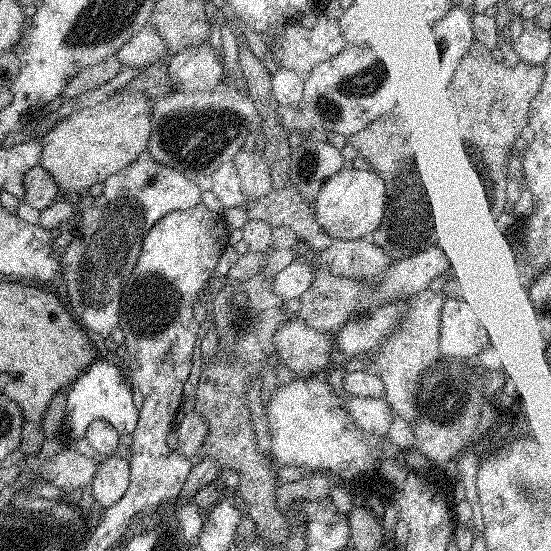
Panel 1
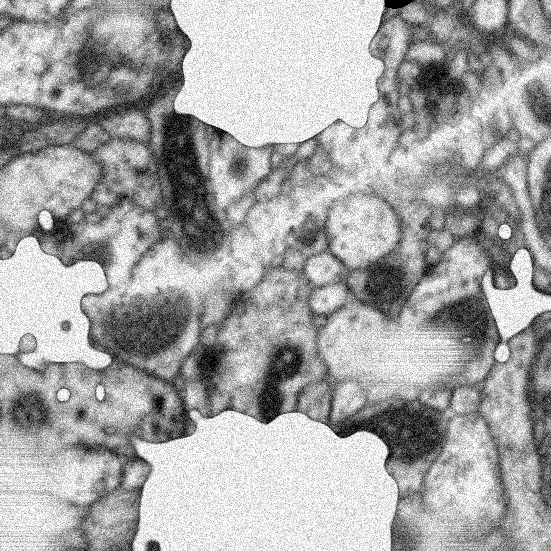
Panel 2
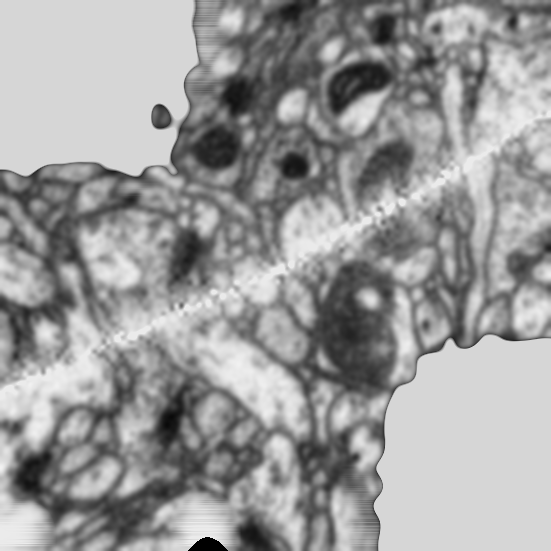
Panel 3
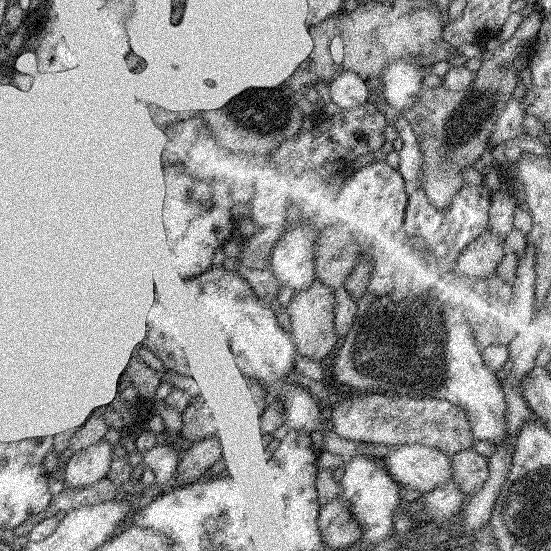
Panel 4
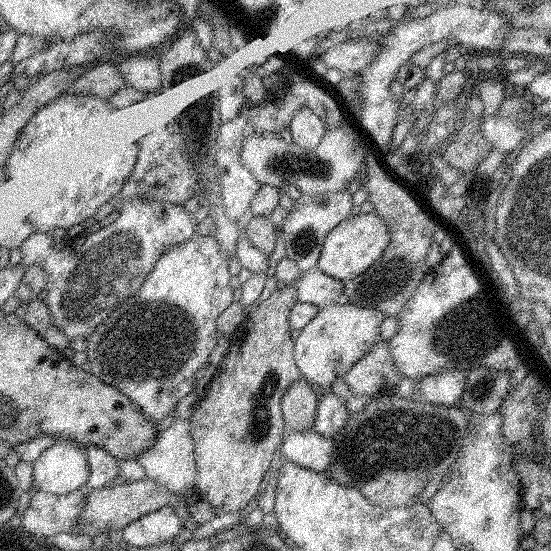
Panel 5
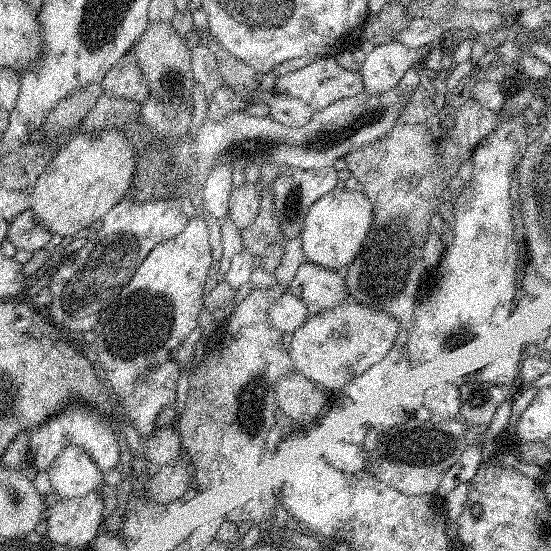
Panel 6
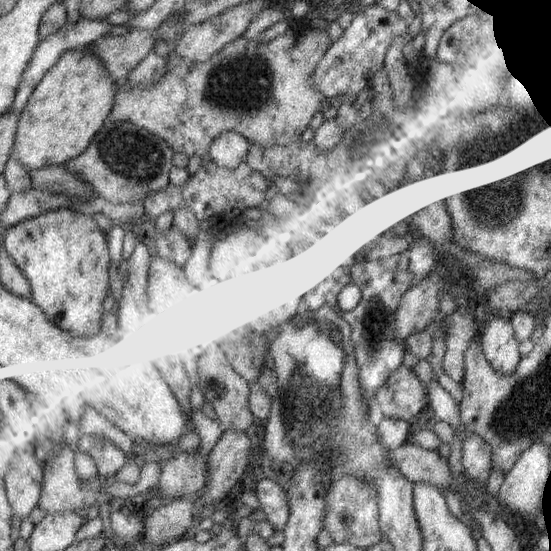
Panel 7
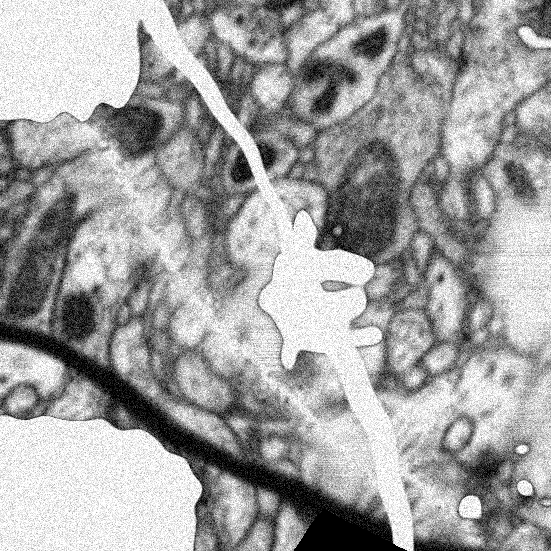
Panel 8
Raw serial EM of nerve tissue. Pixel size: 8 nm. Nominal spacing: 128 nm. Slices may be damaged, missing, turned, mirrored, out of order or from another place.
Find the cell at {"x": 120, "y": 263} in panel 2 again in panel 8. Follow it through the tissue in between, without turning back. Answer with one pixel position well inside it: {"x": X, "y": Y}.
{"x": 32, "y": 267}

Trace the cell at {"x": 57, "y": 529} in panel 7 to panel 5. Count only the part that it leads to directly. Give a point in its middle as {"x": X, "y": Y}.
{"x": 46, "y": 515}

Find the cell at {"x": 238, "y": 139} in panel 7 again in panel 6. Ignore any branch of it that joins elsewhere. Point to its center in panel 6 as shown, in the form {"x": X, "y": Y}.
{"x": 290, "y": 112}

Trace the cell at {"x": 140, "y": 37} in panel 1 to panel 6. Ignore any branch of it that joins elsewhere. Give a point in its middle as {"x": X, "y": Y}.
{"x": 126, "y": 78}

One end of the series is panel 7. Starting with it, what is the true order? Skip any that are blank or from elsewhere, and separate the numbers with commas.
7, 4, 3, 8, 1, 6, 5, 2

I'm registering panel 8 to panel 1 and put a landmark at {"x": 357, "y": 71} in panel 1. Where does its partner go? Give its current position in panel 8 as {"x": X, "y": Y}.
{"x": 353, "y": 53}

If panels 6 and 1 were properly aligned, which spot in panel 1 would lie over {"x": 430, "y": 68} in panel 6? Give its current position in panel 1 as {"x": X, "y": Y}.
{"x": 482, "y": 14}

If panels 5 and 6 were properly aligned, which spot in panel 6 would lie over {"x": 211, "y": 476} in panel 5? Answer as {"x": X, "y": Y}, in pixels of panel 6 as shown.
{"x": 210, "y": 463}

